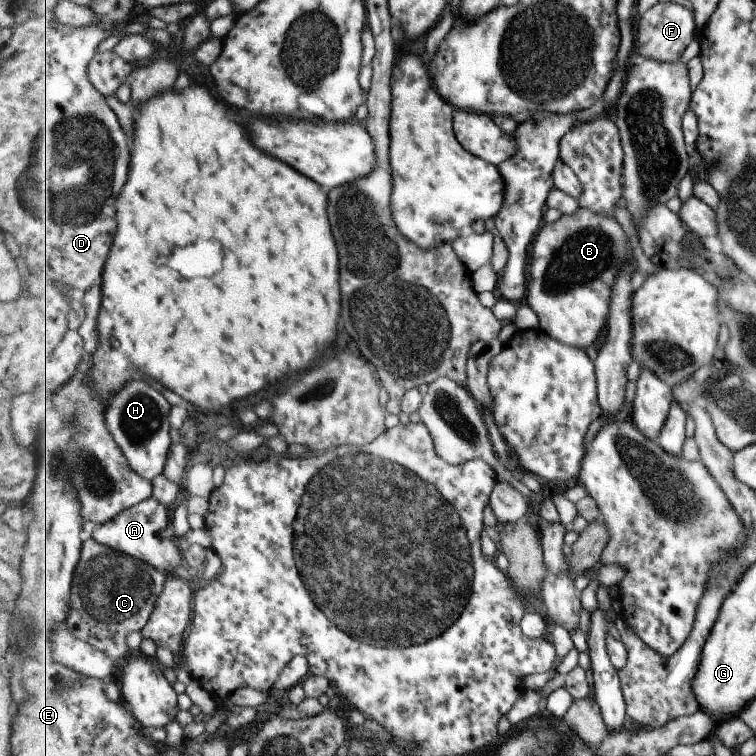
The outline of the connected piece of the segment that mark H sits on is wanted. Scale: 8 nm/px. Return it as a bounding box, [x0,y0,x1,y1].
[105,380,173,480]

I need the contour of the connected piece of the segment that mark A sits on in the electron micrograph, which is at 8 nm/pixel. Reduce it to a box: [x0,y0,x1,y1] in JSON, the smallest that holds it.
[92,498,184,574]

